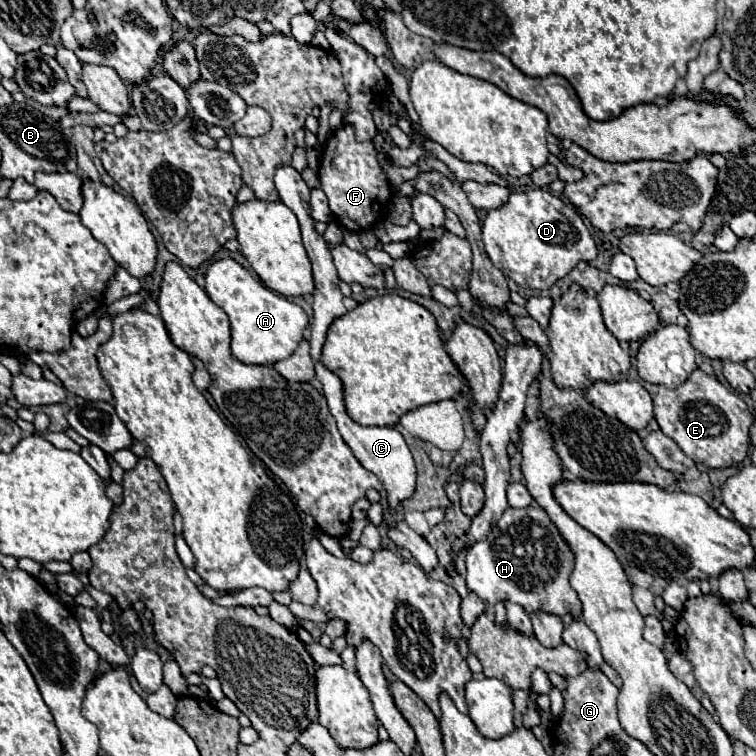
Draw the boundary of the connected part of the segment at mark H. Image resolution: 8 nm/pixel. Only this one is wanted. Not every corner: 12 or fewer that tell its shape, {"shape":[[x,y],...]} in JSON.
{"shape":[[509,507],[467,551],[487,607],[579,615],[571,549],[539,507]]}

